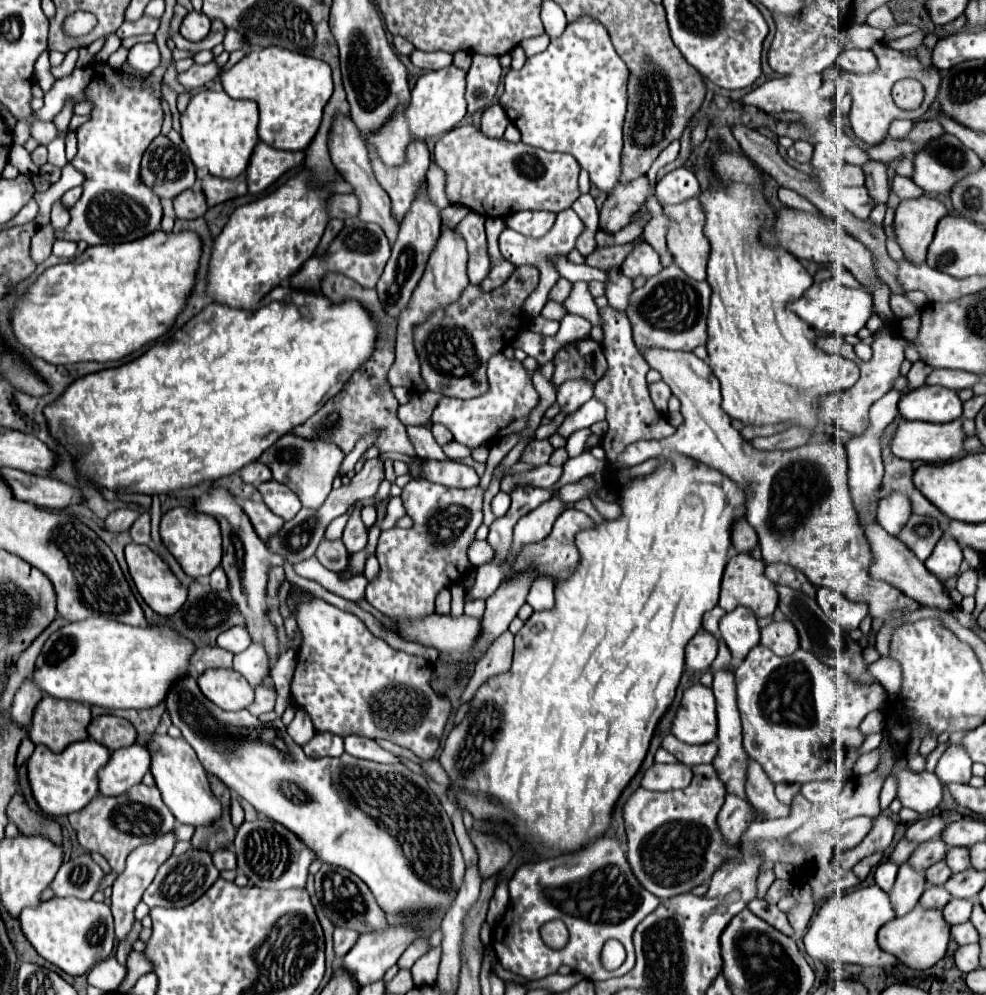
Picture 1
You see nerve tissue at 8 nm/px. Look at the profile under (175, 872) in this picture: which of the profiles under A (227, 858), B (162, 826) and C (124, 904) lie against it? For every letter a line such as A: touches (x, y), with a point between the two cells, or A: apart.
A: touches (214, 864)
B: apart
C: touches (153, 878)

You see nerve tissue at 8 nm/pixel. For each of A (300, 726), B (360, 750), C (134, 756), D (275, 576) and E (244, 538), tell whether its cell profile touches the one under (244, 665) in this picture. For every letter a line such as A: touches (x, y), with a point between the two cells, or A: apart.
A: apart
B: apart
C: apart
D: apart
E: touches (264, 653)

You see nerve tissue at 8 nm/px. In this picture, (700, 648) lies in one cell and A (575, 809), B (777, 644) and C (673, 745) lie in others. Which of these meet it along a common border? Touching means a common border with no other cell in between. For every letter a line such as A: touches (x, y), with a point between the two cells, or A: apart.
A: touches (687, 645)
B: apart
C: apart

